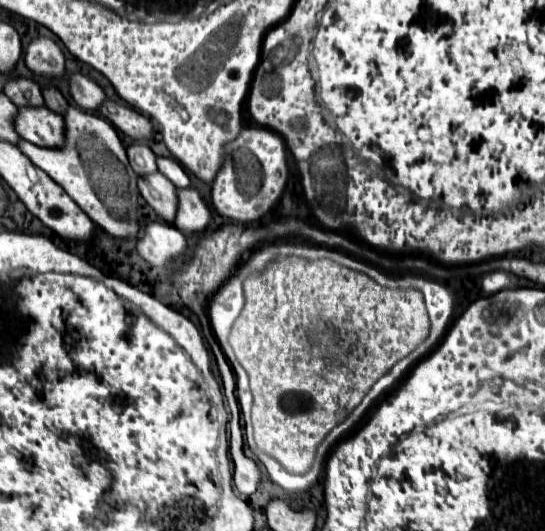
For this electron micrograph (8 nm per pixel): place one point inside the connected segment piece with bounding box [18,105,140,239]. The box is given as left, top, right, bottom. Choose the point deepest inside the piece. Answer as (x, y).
(91, 166)

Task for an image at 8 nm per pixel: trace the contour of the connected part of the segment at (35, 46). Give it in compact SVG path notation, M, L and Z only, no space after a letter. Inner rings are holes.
M34 37L26 47L24 61L34 75L44 79L64 75L64 53L50 37Z

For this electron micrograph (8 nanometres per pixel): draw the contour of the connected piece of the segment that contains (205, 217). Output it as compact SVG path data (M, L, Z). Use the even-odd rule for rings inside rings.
M188 187L188 189L178 189L176 195L178 195L178 213L174 225L182 233L196 235L204 231L210 221L210 211L202 201L202 197L198 195L198 191L194 187Z

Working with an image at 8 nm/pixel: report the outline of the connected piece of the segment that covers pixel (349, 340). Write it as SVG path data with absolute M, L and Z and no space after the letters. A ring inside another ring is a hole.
M278 257L272 263L268 263L266 269L262 269L260 273L250 275L246 279L244 297L246 297L246 305L236 315L236 319L234 319L230 331L228 331L228 337L226 337L232 353L226 353L226 347L222 347L222 345L220 347L236 377L236 395L245 423L246 443L248 445L248 441L254 441L260 447L260 451L274 457L286 471L296 473L296 475L308 473L308 469L312 467L312 463L316 459L316 449L324 441L326 433L330 433L340 421L344 421L344 417L348 417L348 413L356 405L360 405L360 401L364 399L368 389L384 373L388 373L400 359L408 357L408 353L412 353L430 333L430 321L428 321L424 297L418 293L418 289L412 289L412 287L408 287L408 289L384 289L382 285L376 285L376 281L372 281L366 273L348 269L348 267L344 267L344 265L340 265L332 259L308 261L304 257Z

